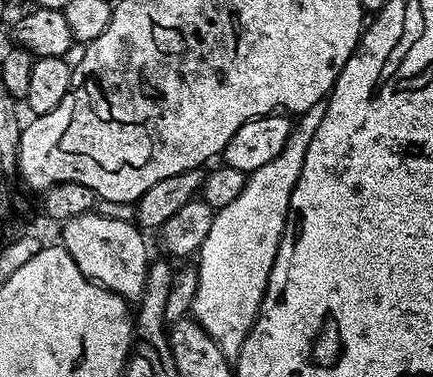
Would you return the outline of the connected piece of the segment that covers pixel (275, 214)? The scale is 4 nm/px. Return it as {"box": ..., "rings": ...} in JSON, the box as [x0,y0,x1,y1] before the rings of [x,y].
{"box":[191,101,327,361],"rings":[[[325,101],[311,105],[311,109],[300,112],[298,119],[301,120],[293,123],[293,131],[287,137],[287,145],[283,145],[279,157],[267,161],[263,169],[255,169],[246,178],[239,205],[216,208],[211,221],[211,230],[207,233],[201,250],[196,256],[197,288],[193,294],[191,315],[207,333],[207,337],[211,337],[211,341],[230,361],[236,360],[247,333],[253,328],[253,322],[256,321],[261,311],[267,281],[271,277],[271,265],[277,256],[285,221],[289,217],[291,193],[299,181],[299,173],[303,173],[303,161],[307,157],[307,148],[315,137],[315,129],[319,129],[319,121],[323,121],[323,113],[327,113]]]}

